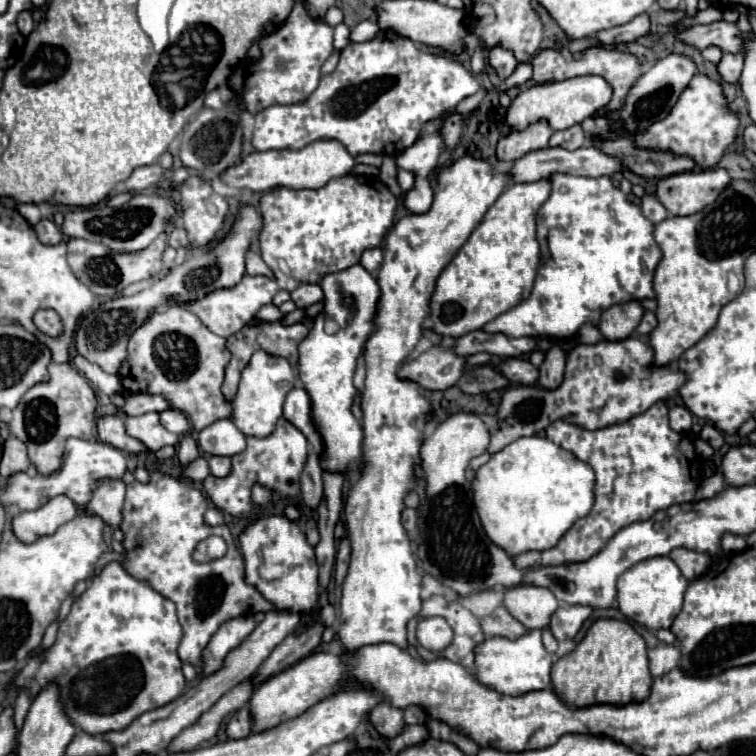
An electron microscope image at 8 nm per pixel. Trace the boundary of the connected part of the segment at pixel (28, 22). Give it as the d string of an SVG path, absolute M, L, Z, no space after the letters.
M30 10L18 14L18 28L20 28L20 32L22 32L24 36L28 36L28 34L32 32L32 28L34 28L34 20L32 20Z

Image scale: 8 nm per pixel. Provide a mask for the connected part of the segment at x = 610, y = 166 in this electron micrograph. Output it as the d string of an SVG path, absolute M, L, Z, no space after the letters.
M586 144L578 150L544 148L538 152L530 152L524 158L516 160L508 174L512 176L514 182L536 182L536 180L548 178L558 172L566 172L566 174L574 174L574 176L612 176L614 172L620 172L620 170L622 170L622 164L618 164L618 160L614 160L612 156L606 156L604 152L598 152L598 148Z

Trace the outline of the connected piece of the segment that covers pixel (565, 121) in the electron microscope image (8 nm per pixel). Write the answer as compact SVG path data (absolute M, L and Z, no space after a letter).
M578 76L562 82L540 84L520 92L512 100L504 116L504 126L510 130L522 130L538 120L546 120L552 130L566 130L574 122L582 122L590 118L596 110L606 106L610 102L610 96L612 96L610 86L606 84L606 80L602 80L602 76Z

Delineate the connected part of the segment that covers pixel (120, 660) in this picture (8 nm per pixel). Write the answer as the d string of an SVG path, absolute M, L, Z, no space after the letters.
M108 562L90 582L88 590L74 600L70 614L58 628L54 646L38 658L28 658L24 670L14 678L14 684L26 686L34 698L42 688L46 688L46 684L58 682L64 708L78 728L90 734L122 730L140 714L166 706L182 694L186 680L182 674L182 662L176 654L180 638L182 626L176 618L174 602L160 596L146 582L130 576L122 564Z

